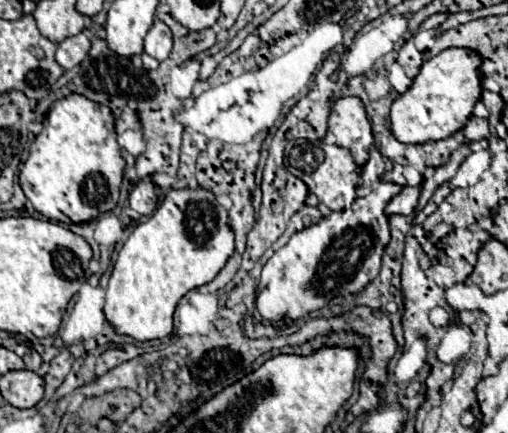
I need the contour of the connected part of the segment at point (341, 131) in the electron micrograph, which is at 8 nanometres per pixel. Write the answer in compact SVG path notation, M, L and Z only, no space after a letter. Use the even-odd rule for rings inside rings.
M340 97L332 103L328 131L334 133L336 145L352 151L356 165L368 161L368 149L374 141L364 103L358 97Z

